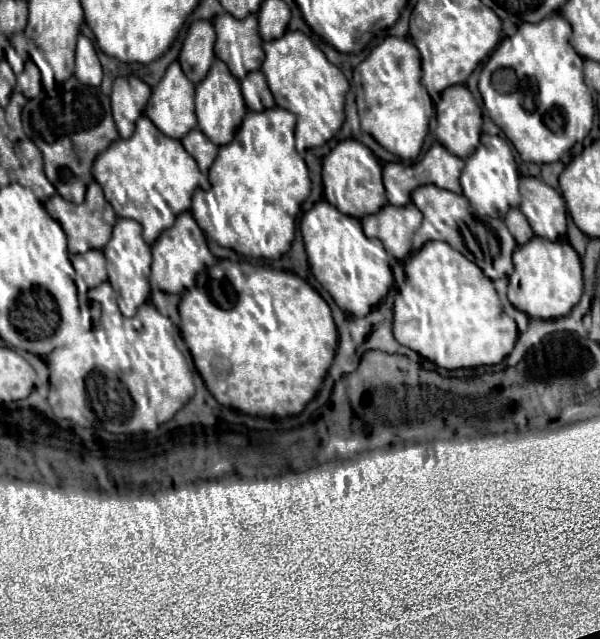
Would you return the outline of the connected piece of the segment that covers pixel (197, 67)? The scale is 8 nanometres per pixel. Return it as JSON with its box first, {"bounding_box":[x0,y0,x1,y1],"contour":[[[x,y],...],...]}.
{"bounding_box":[179,20,215,84],"contour":[[[197,20],[189,26],[189,34],[179,54],[179,64],[191,82],[197,84],[203,80],[203,76],[207,76],[211,62],[215,58],[213,44],[215,30],[209,20]]]}

